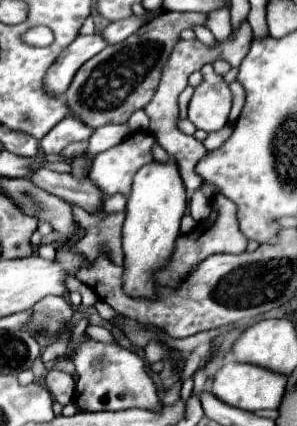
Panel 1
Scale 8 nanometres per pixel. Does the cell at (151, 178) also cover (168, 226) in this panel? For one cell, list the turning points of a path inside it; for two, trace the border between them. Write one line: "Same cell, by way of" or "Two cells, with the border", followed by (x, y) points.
Same cell, by way of (154, 202)

